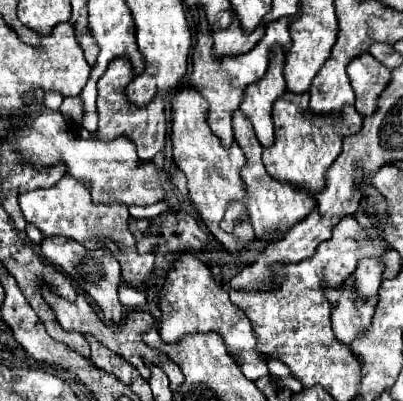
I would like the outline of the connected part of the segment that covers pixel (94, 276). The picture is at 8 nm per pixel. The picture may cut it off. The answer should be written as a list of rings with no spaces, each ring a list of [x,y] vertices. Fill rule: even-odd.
[[[45,236],[41,240],[41,250],[43,250],[43,256],[51,264],[57,264],[69,278],[73,278],[79,284],[79,288],[85,294],[89,294],[101,306],[103,312],[111,314],[111,320],[115,324],[121,322],[123,304],[117,298],[117,288],[121,284],[121,268],[119,268],[117,258],[113,258],[113,254],[109,250],[105,250],[105,248],[87,250],[79,242],[73,242],[71,238],[65,238],[65,236]],[[103,272],[109,272],[109,276],[103,274]]]

